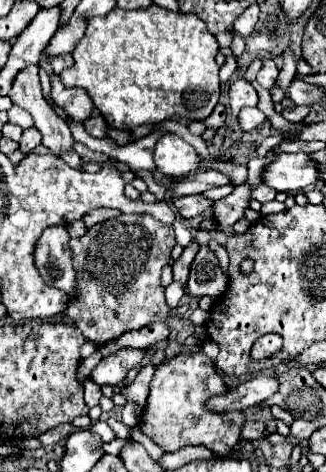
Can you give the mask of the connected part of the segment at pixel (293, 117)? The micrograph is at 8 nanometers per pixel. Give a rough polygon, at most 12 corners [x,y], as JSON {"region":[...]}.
{"region":[[297,105],[284,109],[282,116],[298,123],[306,117],[310,106]]}

